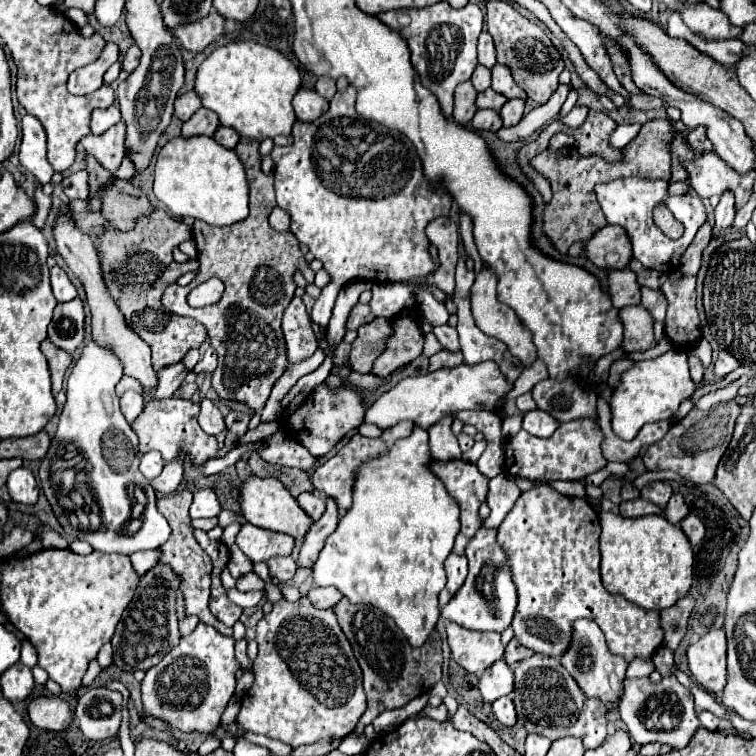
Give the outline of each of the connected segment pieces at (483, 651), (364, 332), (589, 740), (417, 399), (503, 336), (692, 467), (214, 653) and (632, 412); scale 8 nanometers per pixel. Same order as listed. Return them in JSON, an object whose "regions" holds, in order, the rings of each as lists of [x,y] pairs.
{"regions":[[[[447,623],[447,641],[453,659],[473,675],[483,673],[503,657],[501,635],[493,631],[469,631],[457,623]]],[[[373,319],[357,329],[357,339],[353,341],[353,349],[349,355],[351,369],[357,373],[369,373],[375,357],[383,351],[383,341],[391,333],[389,319]]],[[[533,655],[519,661],[513,669],[515,689],[513,703],[517,709],[517,723],[527,729],[527,733],[537,733],[549,741],[563,737],[579,737],[585,749],[597,749],[607,737],[607,707],[601,701],[587,701],[573,681],[573,677],[563,669],[561,661],[547,655]]],[[[495,361],[479,365],[459,365],[453,369],[439,369],[421,377],[407,377],[393,389],[383,393],[365,413],[367,423],[375,423],[381,429],[389,429],[399,421],[413,421],[421,429],[429,429],[443,417],[453,417],[465,409],[495,411],[495,403],[511,389]]],[[[483,269],[477,275],[477,279],[473,283],[473,289],[471,289],[471,305],[473,305],[471,311],[473,311],[473,319],[475,319],[477,327],[483,333],[487,333],[487,335],[497,337],[499,341],[503,341],[509,347],[511,355],[515,355],[521,361],[523,367],[529,367],[537,359],[537,349],[533,341],[531,341],[531,333],[527,333],[523,329],[523,325],[515,317],[515,311],[513,309],[509,309],[507,305],[503,305],[503,303],[497,301],[495,285],[497,285],[497,277],[495,277],[495,273],[491,273],[491,269]]],[[[735,401],[719,403],[719,405],[711,407],[709,411],[701,411],[701,409],[693,407],[681,423],[673,423],[669,433],[647,449],[647,453],[643,455],[645,465],[649,467],[649,471],[671,469],[677,475],[681,475],[683,479],[697,483],[697,485],[711,483],[715,479],[717,463],[723,457],[723,453],[731,441],[731,433],[733,433],[733,425],[739,415],[739,409],[741,407]]],[[[199,623],[197,629],[191,635],[181,637],[179,645],[173,647],[155,667],[147,669],[141,681],[143,715],[161,719],[181,733],[213,733],[235,693],[235,673],[241,669],[233,655],[233,645],[233,637],[225,637],[213,627]]],[[[671,349],[661,357],[639,361],[633,369],[621,375],[621,387],[617,387],[613,393],[613,399],[611,399],[613,431],[621,439],[629,441],[637,435],[637,431],[645,423],[675,419],[679,405],[685,399],[691,399],[695,391],[697,391],[697,383],[691,379],[689,365],[687,365],[687,353],[681,353],[681,349]]]]}

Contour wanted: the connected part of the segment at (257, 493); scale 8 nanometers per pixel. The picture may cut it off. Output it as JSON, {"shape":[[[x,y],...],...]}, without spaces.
{"shape":[[[249,477],[247,481],[243,481],[241,485],[241,513],[243,517],[251,523],[257,525],[261,529],[269,529],[269,531],[277,531],[277,533],[287,533],[291,537],[305,537],[307,531],[313,525],[313,519],[299,507],[297,499],[285,489],[285,485],[279,479],[271,479],[271,477]]]}

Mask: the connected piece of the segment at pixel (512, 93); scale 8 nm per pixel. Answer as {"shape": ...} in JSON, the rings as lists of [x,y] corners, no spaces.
{"shape":[[[497,63],[493,67],[491,89],[495,89],[497,93],[503,93],[507,99],[511,99],[511,97],[523,97],[525,99],[523,89],[519,89],[519,85],[515,85],[515,81],[511,77],[511,71],[507,69],[507,65],[501,65],[501,63]]]}

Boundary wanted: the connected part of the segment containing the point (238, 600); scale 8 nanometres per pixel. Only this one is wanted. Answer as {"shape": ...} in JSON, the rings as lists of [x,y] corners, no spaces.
{"shape":[[[231,587],[231,589],[227,589],[227,597],[229,597],[231,603],[235,603],[235,605],[239,605],[239,607],[245,609],[245,607],[255,607],[255,605],[261,601],[263,591],[243,593],[243,591],[239,591],[237,587]]]}

